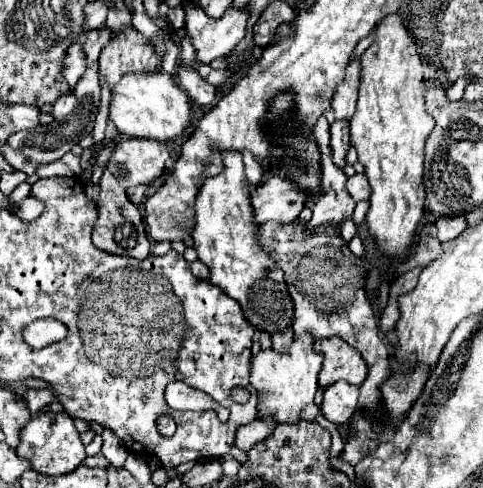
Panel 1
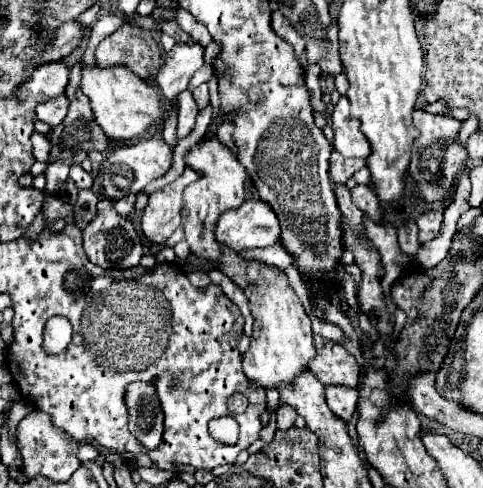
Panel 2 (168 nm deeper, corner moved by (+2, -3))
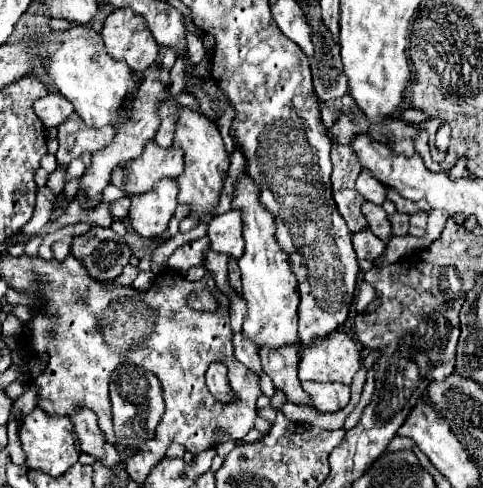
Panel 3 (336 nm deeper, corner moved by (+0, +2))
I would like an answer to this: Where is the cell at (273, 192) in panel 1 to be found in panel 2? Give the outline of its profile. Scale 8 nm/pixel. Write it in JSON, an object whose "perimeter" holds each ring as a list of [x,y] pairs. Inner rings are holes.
{"perimeter":[[[246,200],[240,208],[228,210],[216,224],[218,244],[234,252],[266,248],[278,242],[280,222],[272,208],[262,200]]]}

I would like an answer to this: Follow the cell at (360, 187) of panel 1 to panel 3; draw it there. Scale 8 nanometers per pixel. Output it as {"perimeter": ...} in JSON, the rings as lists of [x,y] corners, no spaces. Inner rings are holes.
{"perimeter":[[[364,201],[362,203],[362,213],[370,225],[370,229],[374,231],[374,235],[378,235],[384,243],[392,237],[392,231],[390,231],[390,221],[388,221],[388,215],[386,211],[382,209],[382,205],[374,205],[370,201]]]}

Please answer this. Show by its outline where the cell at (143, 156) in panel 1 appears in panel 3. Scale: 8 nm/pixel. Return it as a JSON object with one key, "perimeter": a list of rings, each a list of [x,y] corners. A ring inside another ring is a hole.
{"perimeter":[[[150,139],[140,157],[114,167],[110,183],[130,195],[138,195],[150,191],[160,179],[176,179],[182,171],[182,151],[178,147],[160,147],[154,139]]]}

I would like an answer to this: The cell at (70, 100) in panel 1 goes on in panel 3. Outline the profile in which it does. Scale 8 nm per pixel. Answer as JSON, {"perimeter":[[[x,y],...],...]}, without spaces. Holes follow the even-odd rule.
{"perimeter":[[[54,91],[48,93],[46,97],[40,97],[34,103],[34,111],[46,127],[58,127],[62,121],[66,121],[66,117],[74,111],[74,107],[68,99],[64,99],[58,91]]]}

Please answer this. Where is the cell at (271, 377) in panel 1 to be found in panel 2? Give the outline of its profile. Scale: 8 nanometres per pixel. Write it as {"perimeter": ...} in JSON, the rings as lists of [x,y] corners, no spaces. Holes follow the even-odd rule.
{"perimeter":[[[250,260],[246,266],[246,278],[252,288],[252,292],[248,292],[248,306],[254,318],[254,328],[250,348],[244,354],[244,374],[262,388],[276,388],[280,382],[292,382],[302,370],[306,370],[308,360],[316,356],[310,316],[304,312],[286,274],[278,268],[260,260]]]}

